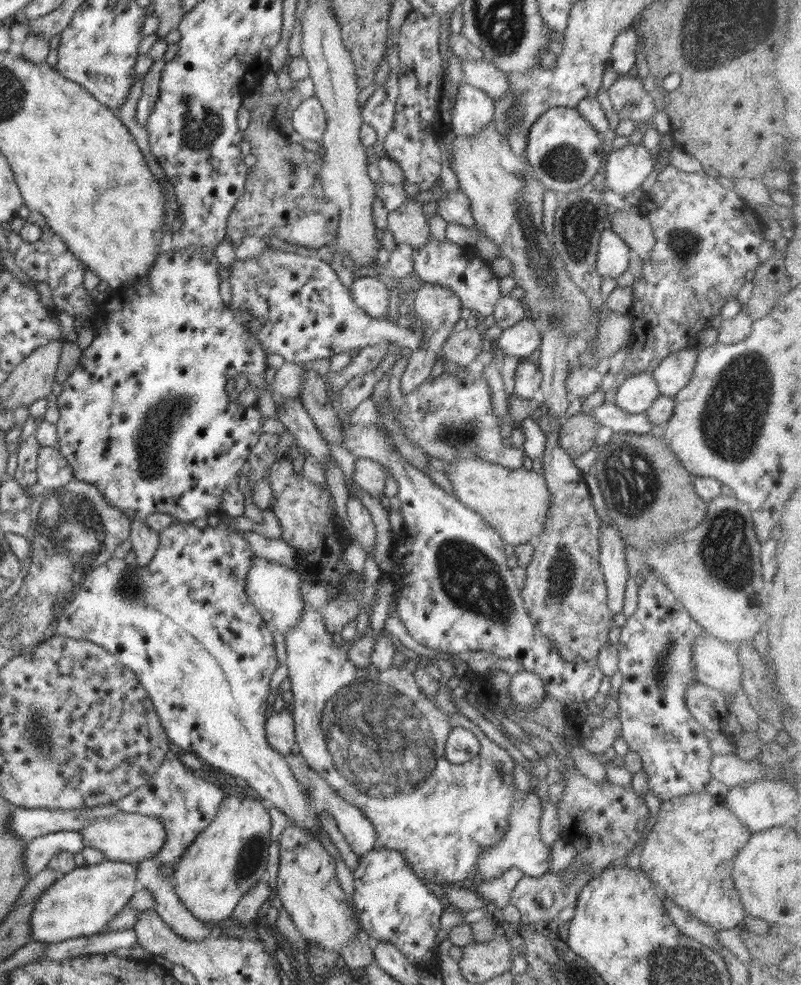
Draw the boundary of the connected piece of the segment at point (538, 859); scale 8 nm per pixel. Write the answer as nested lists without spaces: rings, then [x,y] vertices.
[[[515,792],[514,802],[511,804],[511,811],[508,817],[508,826],[505,833],[502,835],[500,842],[494,848],[488,848],[480,860],[477,861],[477,874],[475,870],[475,878],[472,880],[473,885],[478,885],[482,881],[496,880],[503,872],[509,868],[519,868],[524,875],[532,878],[540,878],[548,870],[548,862],[552,862],[551,850],[552,847],[544,845],[539,833],[539,820],[541,819],[542,809],[541,801],[535,793],[521,793]]]

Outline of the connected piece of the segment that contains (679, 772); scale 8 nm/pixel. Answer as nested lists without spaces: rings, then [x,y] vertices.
[[[653,570],[650,575],[645,578],[644,582],[640,584],[638,591],[637,609],[633,615],[627,615],[627,621],[621,629],[620,638],[617,647],[619,661],[619,672],[623,674],[623,683],[617,695],[619,705],[619,721],[621,722],[622,738],[626,741],[628,749],[636,752],[642,759],[642,770],[648,774],[648,788],[650,792],[654,792],[659,796],[659,799],[671,799],[679,797],[680,795],[689,795],[692,793],[704,792],[705,786],[713,779],[710,773],[710,761],[714,753],[710,747],[710,738],[703,735],[704,728],[700,726],[688,711],[685,703],[685,692],[688,685],[695,682],[695,670],[693,661],[693,642],[699,639],[700,635],[705,632],[704,628],[700,626],[684,608],[684,605],[673,595],[671,590],[666,588],[666,585],[660,580]]]

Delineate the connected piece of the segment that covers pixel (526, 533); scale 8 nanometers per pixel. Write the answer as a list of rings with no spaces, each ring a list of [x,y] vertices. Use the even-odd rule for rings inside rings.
[[[474,457],[459,458],[445,465],[447,469],[444,473],[452,484],[455,497],[470,510],[480,514],[480,517],[500,534],[505,543],[519,545],[535,542],[539,534],[543,533],[550,498],[543,475],[526,470],[524,467],[519,469],[503,467]]]

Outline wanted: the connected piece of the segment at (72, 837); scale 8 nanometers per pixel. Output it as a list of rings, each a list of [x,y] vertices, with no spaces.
[[[61,830],[45,834],[33,838],[27,844],[23,865],[27,876],[30,876],[30,878],[46,869],[51,858],[57,856],[60,852],[78,854],[85,848],[84,838],[81,837],[79,831],[75,830]]]

